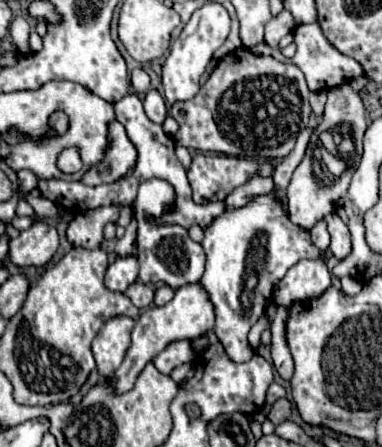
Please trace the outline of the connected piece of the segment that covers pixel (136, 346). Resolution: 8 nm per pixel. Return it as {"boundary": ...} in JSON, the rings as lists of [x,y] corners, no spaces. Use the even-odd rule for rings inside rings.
{"boundary":[[[185,284],[175,292],[175,298],[165,304],[165,306],[155,306],[155,308],[147,308],[141,312],[139,320],[135,322],[133,334],[131,334],[131,346],[125,354],[123,364],[111,374],[113,378],[113,392],[115,394],[125,394],[135,386],[135,380],[139,376],[139,372],[145,368],[147,362],[151,362],[159,352],[163,352],[171,342],[177,342],[181,338],[185,340],[195,340],[199,336],[203,336],[207,330],[211,330],[215,324],[215,314],[213,314],[213,306],[205,294],[205,290],[201,288],[201,284]]]}

